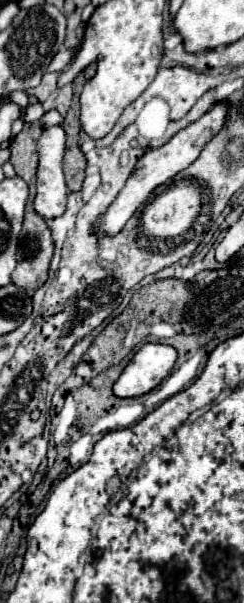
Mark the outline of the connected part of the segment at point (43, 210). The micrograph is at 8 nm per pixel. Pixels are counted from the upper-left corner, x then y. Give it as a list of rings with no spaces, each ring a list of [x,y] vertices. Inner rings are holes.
[[[61,125],[43,129],[37,141],[39,165],[37,165],[37,195],[35,211],[43,219],[61,217],[67,203],[67,185],[63,177],[63,153],[65,153],[65,131]]]

